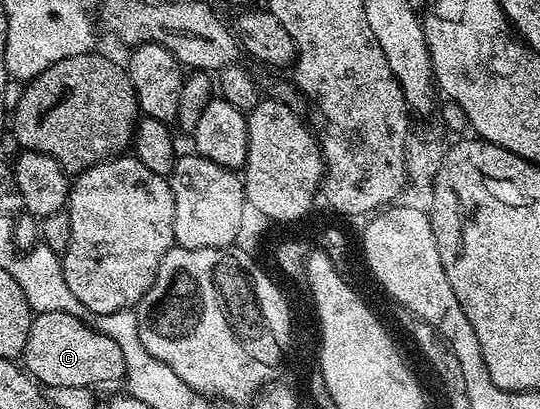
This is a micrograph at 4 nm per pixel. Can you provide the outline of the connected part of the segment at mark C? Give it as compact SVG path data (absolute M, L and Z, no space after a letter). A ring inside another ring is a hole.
M42 311L32 318L21 363L27 374L44 388L98 387L101 383L120 382L126 376L124 357L117 341L76 315L60 311Z

